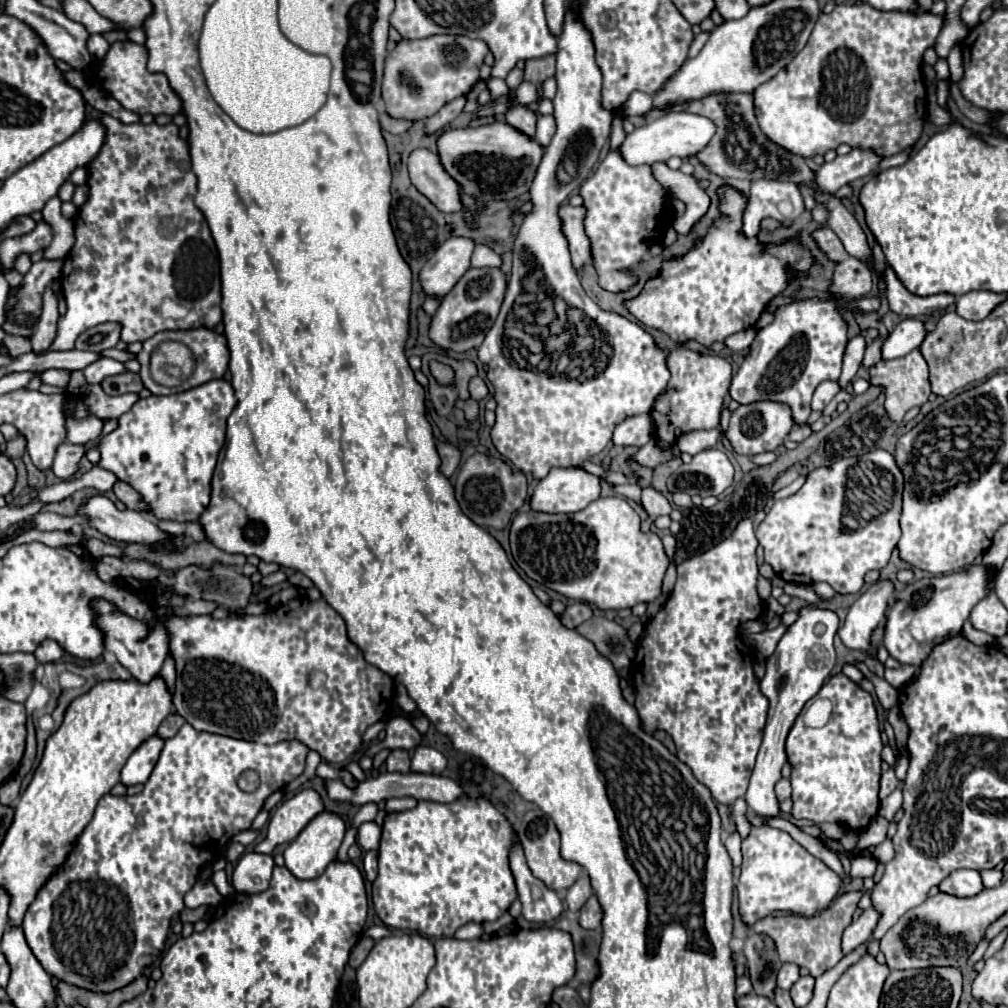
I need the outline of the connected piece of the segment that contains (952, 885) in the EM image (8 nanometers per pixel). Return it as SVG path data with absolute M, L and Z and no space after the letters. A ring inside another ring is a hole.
M974 869L954 871L954 875L950 875L950 879L944 879L940 883L940 891L948 893L948 895L956 895L956 897L972 897L972 895L978 895L982 889L984 889L982 877Z

